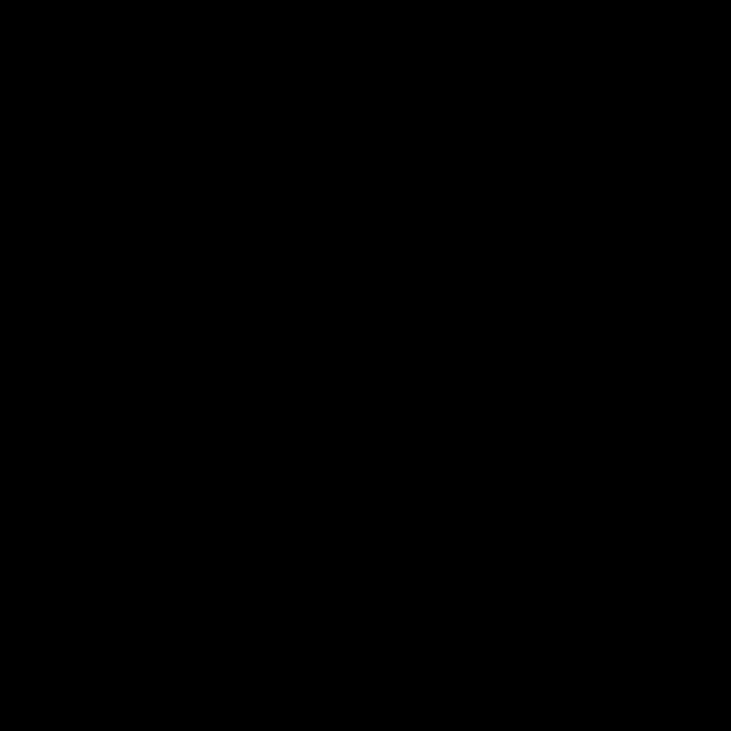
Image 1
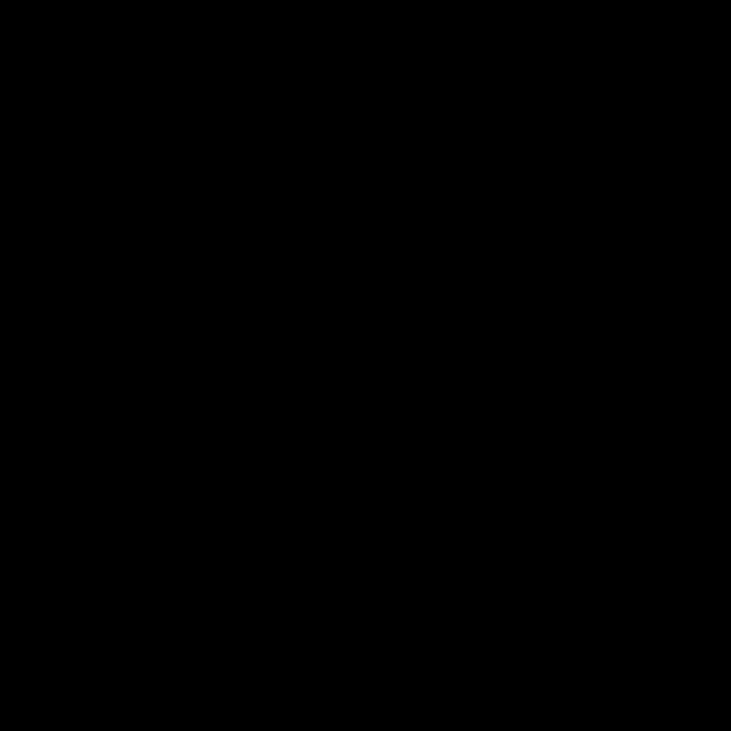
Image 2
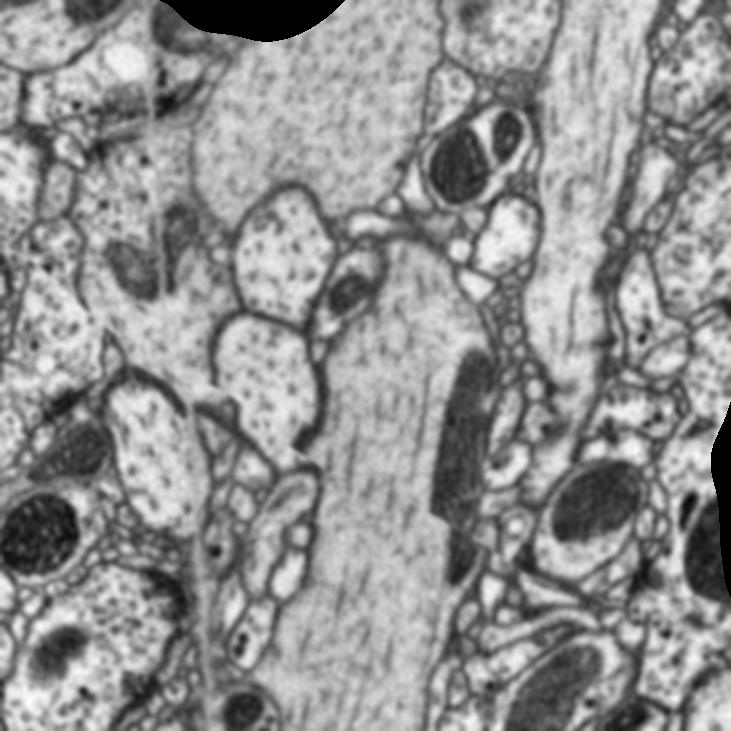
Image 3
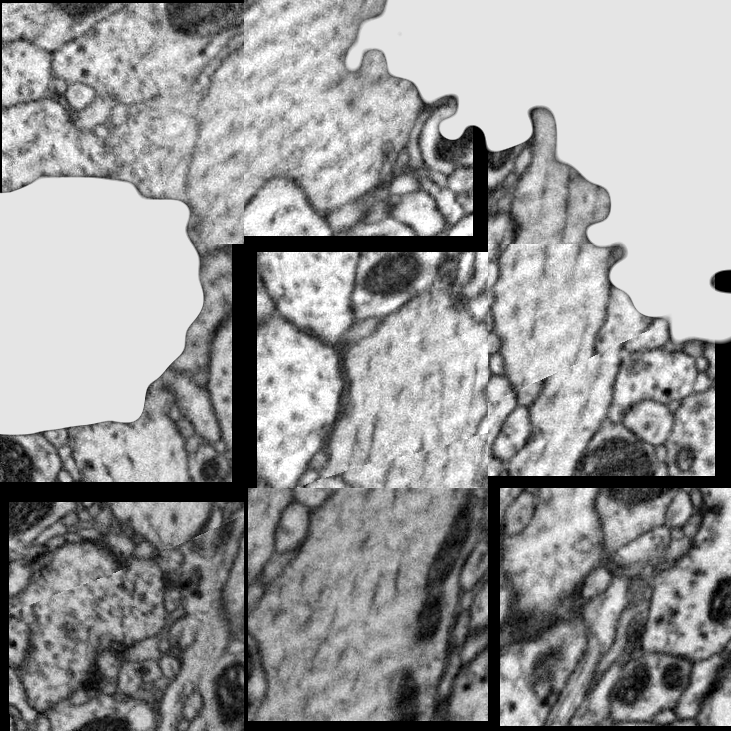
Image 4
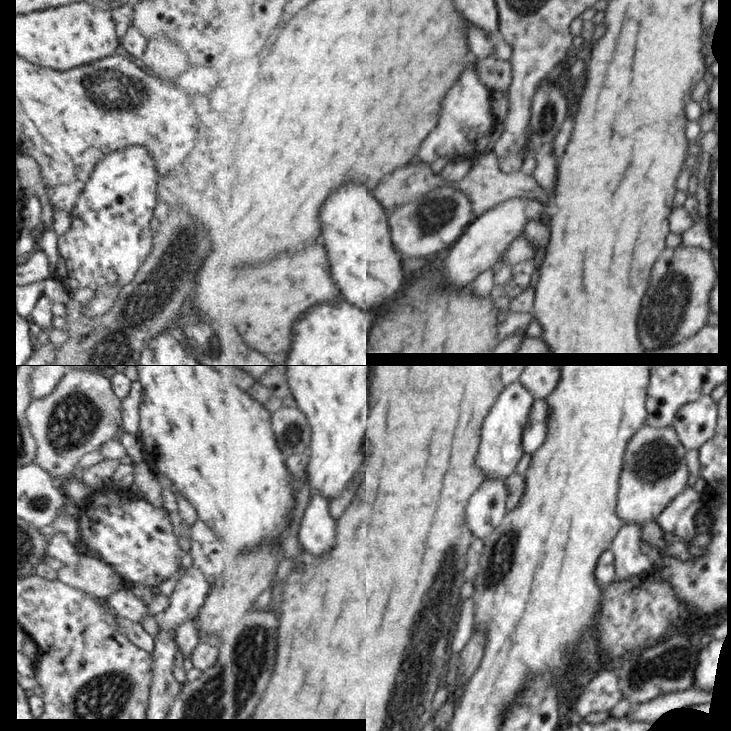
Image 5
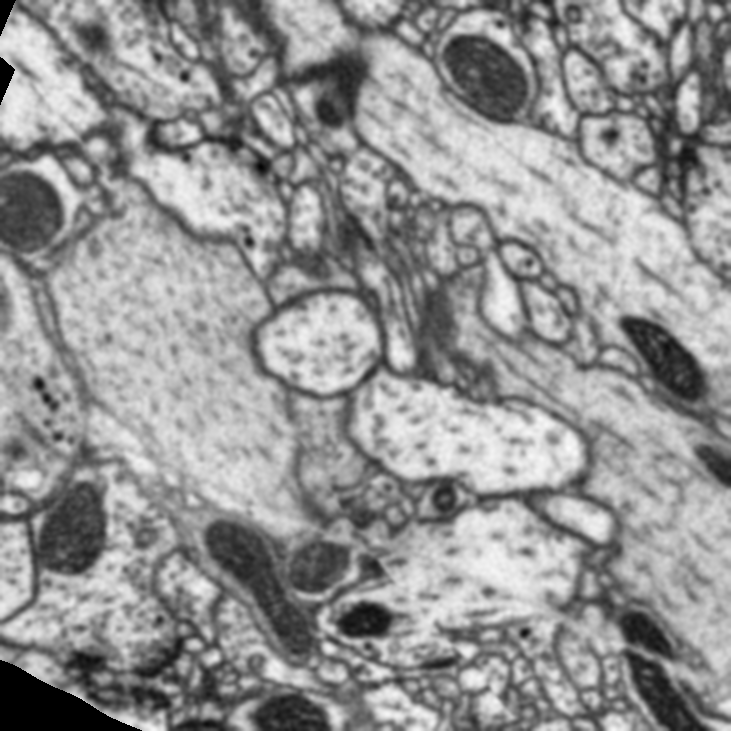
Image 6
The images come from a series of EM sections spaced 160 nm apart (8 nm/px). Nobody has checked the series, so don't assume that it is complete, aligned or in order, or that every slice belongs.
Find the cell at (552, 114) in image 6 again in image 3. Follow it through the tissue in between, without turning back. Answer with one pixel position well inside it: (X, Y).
(656, 415)

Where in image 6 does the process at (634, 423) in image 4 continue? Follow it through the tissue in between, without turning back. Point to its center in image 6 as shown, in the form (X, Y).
(587, 84)

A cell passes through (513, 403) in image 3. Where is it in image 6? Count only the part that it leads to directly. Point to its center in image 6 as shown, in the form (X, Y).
(548, 317)

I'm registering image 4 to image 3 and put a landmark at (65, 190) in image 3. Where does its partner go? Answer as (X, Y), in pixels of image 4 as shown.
(74, 159)

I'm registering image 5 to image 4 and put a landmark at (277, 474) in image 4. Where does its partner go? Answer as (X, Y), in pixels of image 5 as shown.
(324, 420)

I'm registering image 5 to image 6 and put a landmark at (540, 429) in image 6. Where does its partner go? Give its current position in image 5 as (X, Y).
(371, 513)

